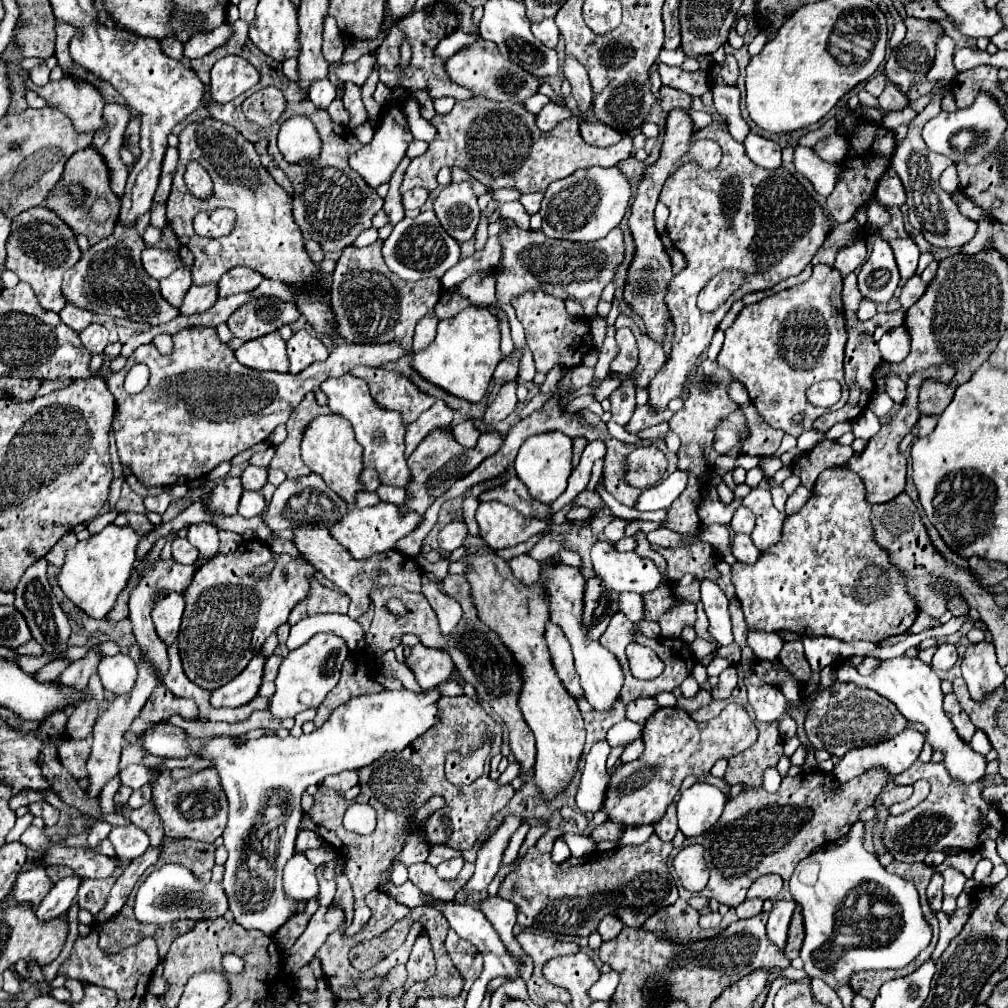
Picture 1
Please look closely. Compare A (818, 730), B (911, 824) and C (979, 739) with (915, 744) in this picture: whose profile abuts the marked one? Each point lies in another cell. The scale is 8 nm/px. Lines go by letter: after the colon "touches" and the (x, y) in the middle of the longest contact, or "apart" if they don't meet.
A: touches (874, 744)
B: touches (906, 769)
C: apart

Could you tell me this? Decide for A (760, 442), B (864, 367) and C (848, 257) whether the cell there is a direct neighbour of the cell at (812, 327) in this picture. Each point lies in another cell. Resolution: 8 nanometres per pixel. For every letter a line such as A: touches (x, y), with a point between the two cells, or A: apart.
A: touches (764, 419)
B: touches (843, 374)
C: touches (838, 272)

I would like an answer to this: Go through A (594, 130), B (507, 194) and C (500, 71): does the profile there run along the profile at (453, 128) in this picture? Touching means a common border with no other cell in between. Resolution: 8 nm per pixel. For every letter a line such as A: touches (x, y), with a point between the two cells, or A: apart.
A: touches (596, 145)
B: touches (508, 187)
C: touches (497, 101)

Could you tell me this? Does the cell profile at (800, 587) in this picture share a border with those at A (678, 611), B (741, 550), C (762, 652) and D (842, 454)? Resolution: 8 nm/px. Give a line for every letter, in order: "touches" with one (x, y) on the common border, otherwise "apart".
A: apart
B: touches (750, 564)
C: touches (762, 631)
D: touches (820, 474)

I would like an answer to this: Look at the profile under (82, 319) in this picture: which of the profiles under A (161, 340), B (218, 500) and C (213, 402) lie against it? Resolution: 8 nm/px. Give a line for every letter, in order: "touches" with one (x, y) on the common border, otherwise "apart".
A: apart
B: apart
C: apart

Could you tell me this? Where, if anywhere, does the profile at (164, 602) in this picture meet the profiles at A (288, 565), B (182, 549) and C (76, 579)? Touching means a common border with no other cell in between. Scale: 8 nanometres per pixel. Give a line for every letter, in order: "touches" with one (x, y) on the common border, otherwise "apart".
A: touches (181, 617)
B: apart
C: apart

